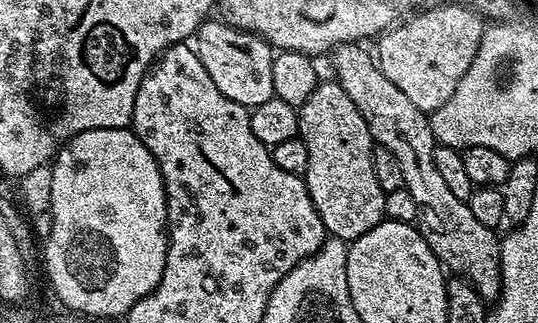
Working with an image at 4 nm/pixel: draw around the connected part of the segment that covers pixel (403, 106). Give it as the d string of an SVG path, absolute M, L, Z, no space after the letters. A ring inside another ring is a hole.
M357 43L340 45L332 54L337 67L336 80L347 91L351 103L363 115L377 145L387 147L391 155L403 170L403 183L415 199L419 214L419 228L427 247L441 260L442 266L450 274L469 282L469 286L486 303L496 302L501 293L501 241L494 230L483 227L475 215L471 215L468 201L455 199L435 168L434 151L437 142L433 135L430 118L387 75L383 75L380 64L375 63L372 52L369 53Z

